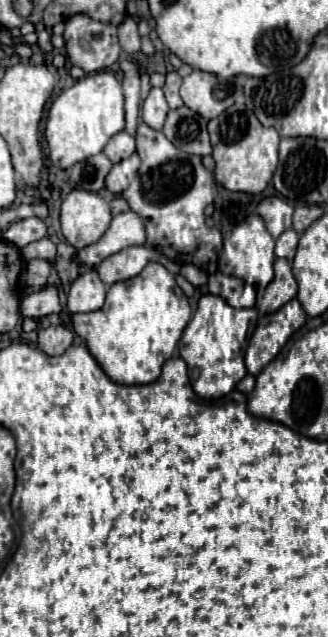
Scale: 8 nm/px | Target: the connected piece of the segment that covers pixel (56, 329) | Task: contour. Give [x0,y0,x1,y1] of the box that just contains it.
[37,325,73,357]

